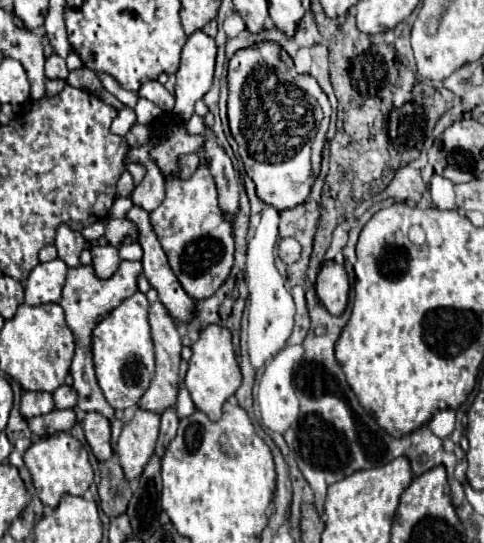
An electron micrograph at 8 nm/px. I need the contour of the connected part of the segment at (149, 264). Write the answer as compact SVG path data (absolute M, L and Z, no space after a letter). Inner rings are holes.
M132 207L128 213L126 213L126 219L132 221L136 227L138 227L138 243L142 245L144 249L144 257L142 257L142 265L144 265L144 275L148 279L148 283L152 285L152 289L156 289L160 301L164 303L164 307L168 309L168 315L176 321L176 325L184 325L184 323L190 323L194 319L194 309L196 309L196 301L192 297L188 297L188 293L182 289L182 285L178 283L176 275L172 273L170 265L168 265L168 259L166 259L166 253L150 225L150 213L144 211L142 207Z

